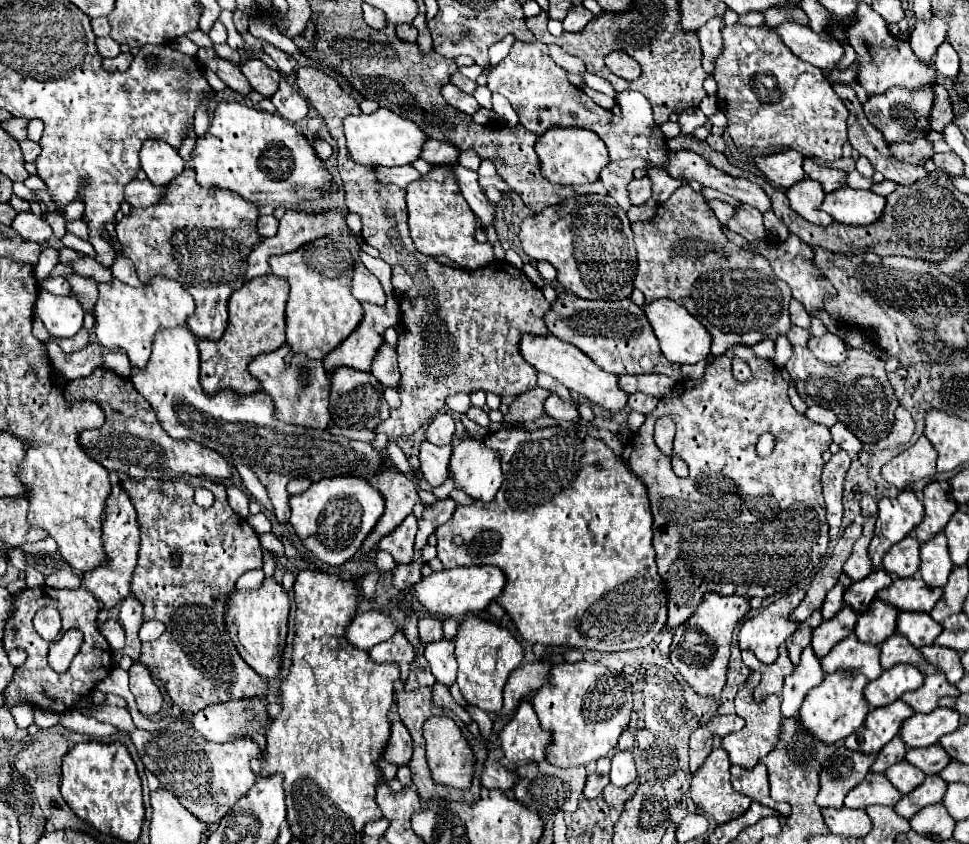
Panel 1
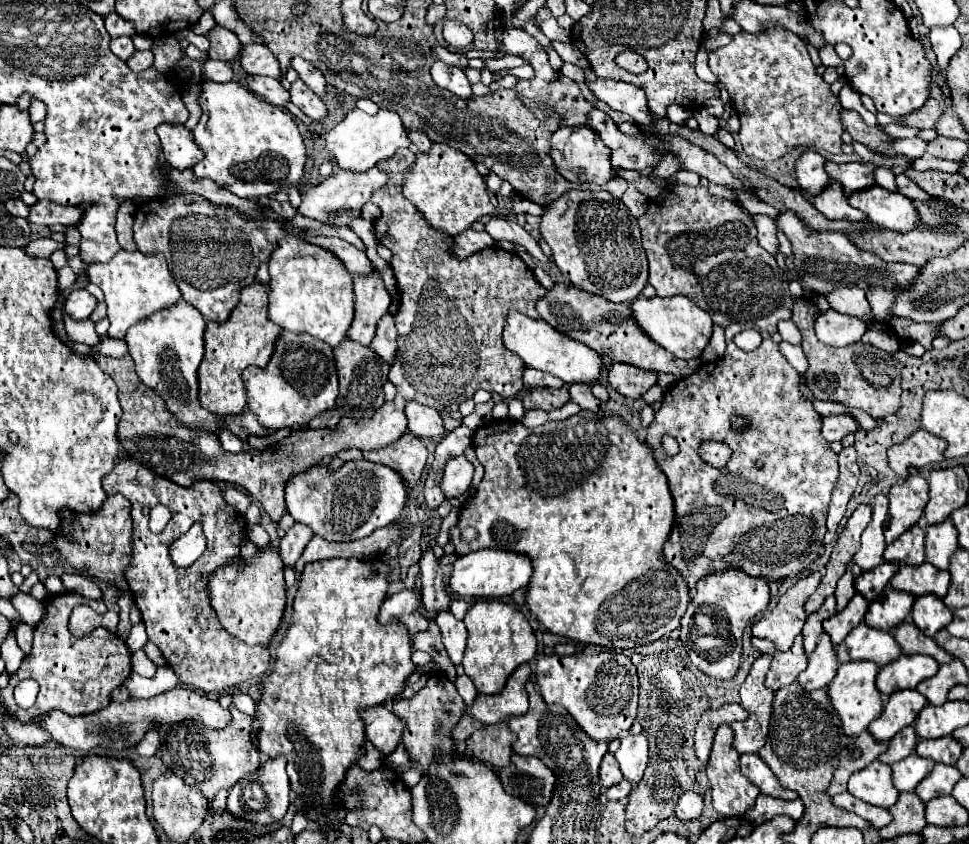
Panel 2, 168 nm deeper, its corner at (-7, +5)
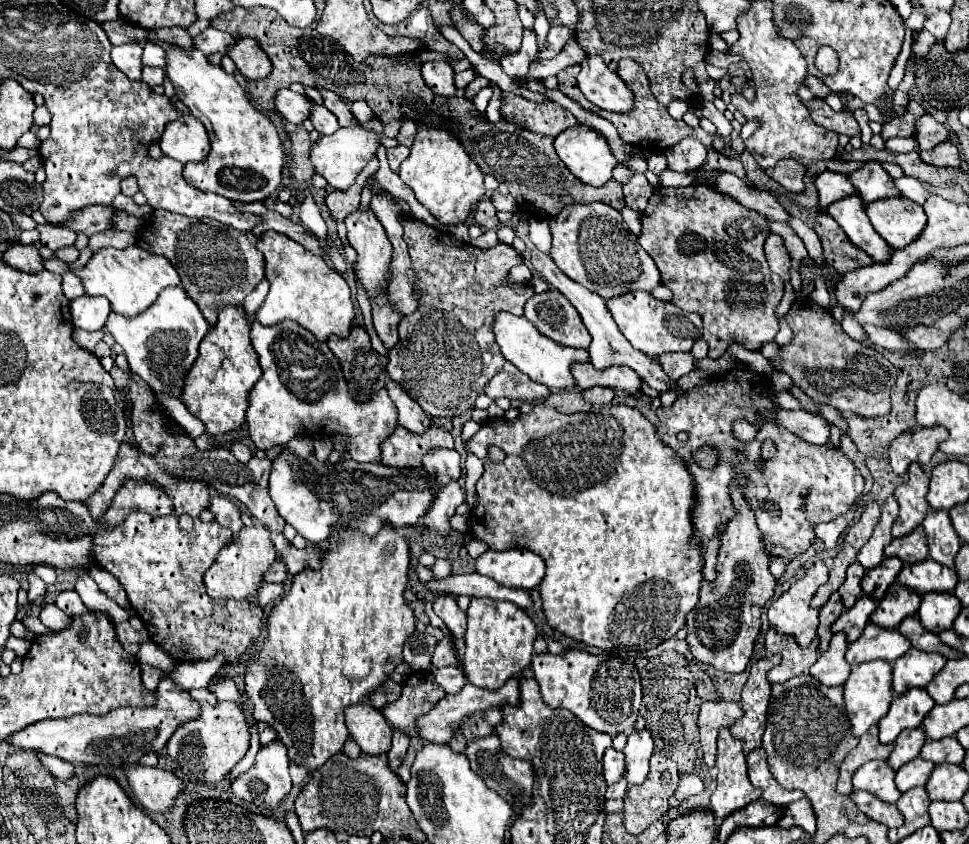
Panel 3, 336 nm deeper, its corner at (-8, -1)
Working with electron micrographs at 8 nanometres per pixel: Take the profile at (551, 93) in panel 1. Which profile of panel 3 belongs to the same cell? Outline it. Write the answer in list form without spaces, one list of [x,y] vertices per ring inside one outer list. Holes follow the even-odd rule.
[[[586,56],[580,66],[578,86],[592,104],[616,114],[632,110],[634,100],[630,88],[604,64],[604,60],[600,60],[600,56]]]

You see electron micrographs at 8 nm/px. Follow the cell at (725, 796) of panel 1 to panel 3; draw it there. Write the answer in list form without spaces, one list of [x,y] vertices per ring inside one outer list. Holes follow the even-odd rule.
[[[720,728],[718,758],[716,758],[716,790],[712,794],[712,812],[716,820],[744,808],[752,800],[760,800],[760,788],[754,788],[746,774],[744,742],[732,738],[728,728]]]

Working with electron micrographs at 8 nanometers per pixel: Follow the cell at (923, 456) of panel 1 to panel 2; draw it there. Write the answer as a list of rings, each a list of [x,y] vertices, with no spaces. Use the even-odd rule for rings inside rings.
[[[917,430],[913,436],[909,436],[905,442],[895,444],[887,450],[889,466],[899,478],[909,476],[909,468],[925,468],[929,464],[937,464],[943,460],[943,452],[947,448],[947,442],[939,436],[933,436],[927,430]]]

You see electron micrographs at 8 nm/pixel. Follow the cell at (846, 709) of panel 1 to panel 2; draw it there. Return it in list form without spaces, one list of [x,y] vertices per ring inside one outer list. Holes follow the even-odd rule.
[[[847,662],[847,664],[839,666],[837,676],[827,686],[831,706],[839,714],[841,724],[843,724],[843,732],[847,736],[857,736],[859,732],[863,732],[869,726],[869,722],[873,722],[883,710],[881,694],[879,694],[877,686],[875,686],[877,672],[879,672],[877,664],[871,664],[871,662]]]

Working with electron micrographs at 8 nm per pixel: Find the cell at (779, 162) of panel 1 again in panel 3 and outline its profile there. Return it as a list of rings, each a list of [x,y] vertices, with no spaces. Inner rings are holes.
[[[822,172],[816,178],[816,188],[818,188],[818,196],[820,196],[820,208],[828,208],[828,204],[842,200],[846,196],[856,194],[856,188],[850,184],[846,174],[836,174],[836,172]]]

